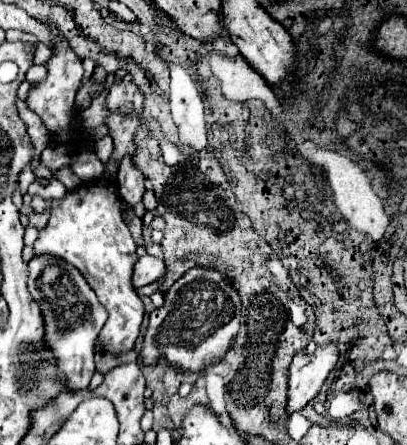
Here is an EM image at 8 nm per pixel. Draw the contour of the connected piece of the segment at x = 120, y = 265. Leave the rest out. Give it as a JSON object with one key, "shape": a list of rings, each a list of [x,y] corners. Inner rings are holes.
{"shape":[[[100,178],[68,192],[62,200],[52,200],[50,222],[34,242],[34,256],[50,254],[76,266],[100,302],[106,306],[110,316],[100,332],[100,342],[112,356],[120,356],[122,352],[130,352],[134,348],[144,318],[144,304],[132,286],[132,270],[138,260],[138,246],[122,220],[122,204],[116,194],[116,186]]]}

